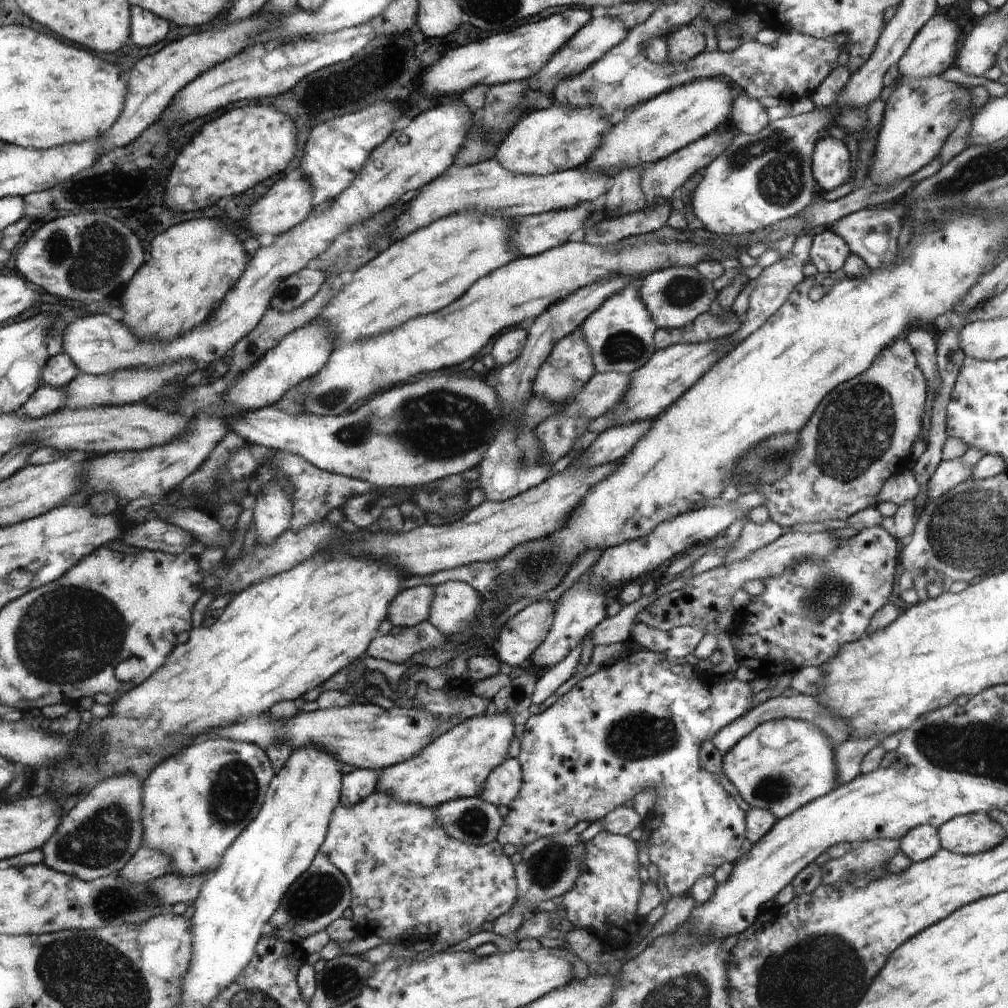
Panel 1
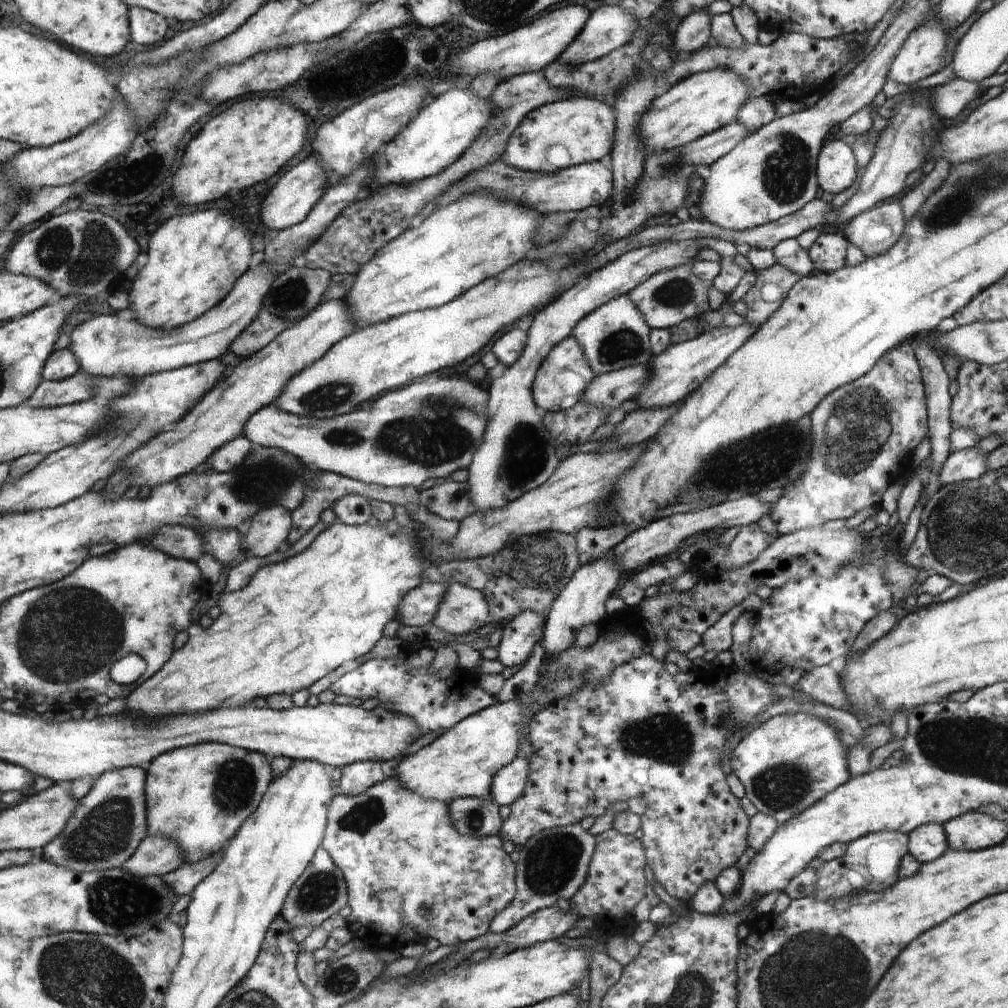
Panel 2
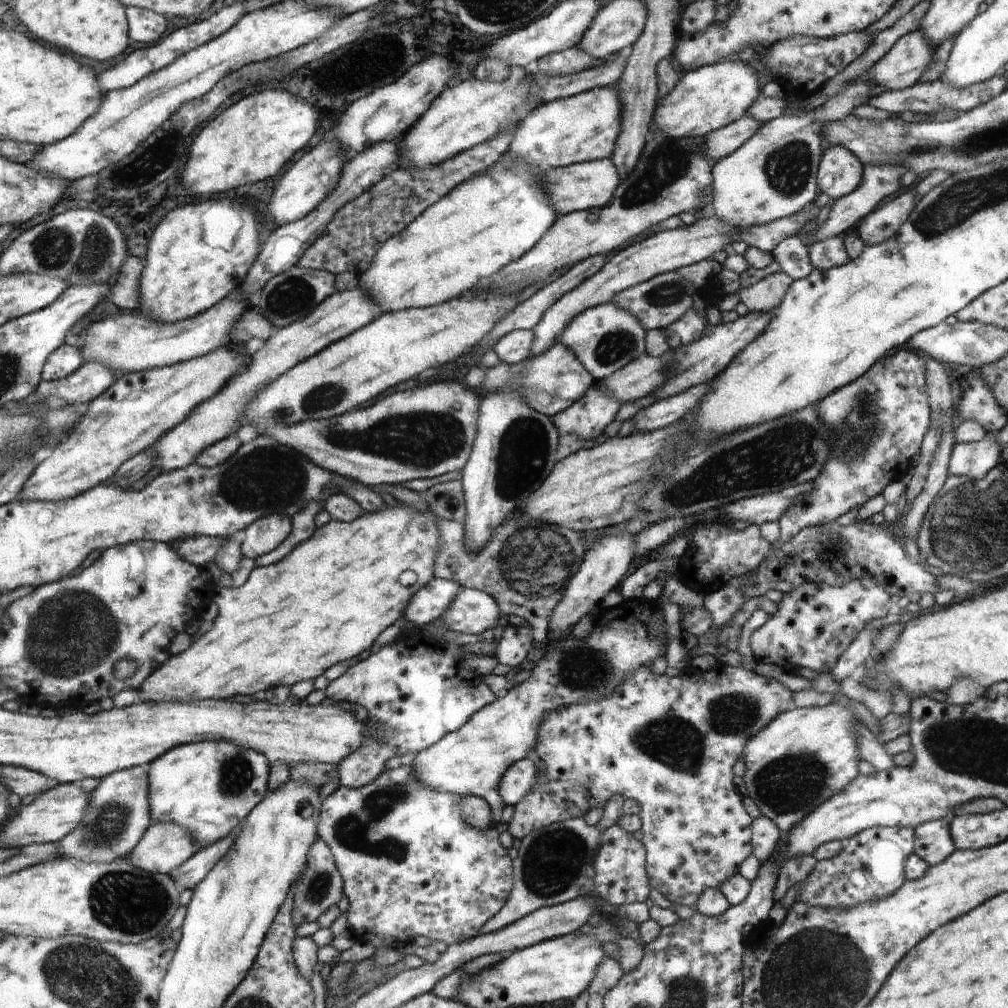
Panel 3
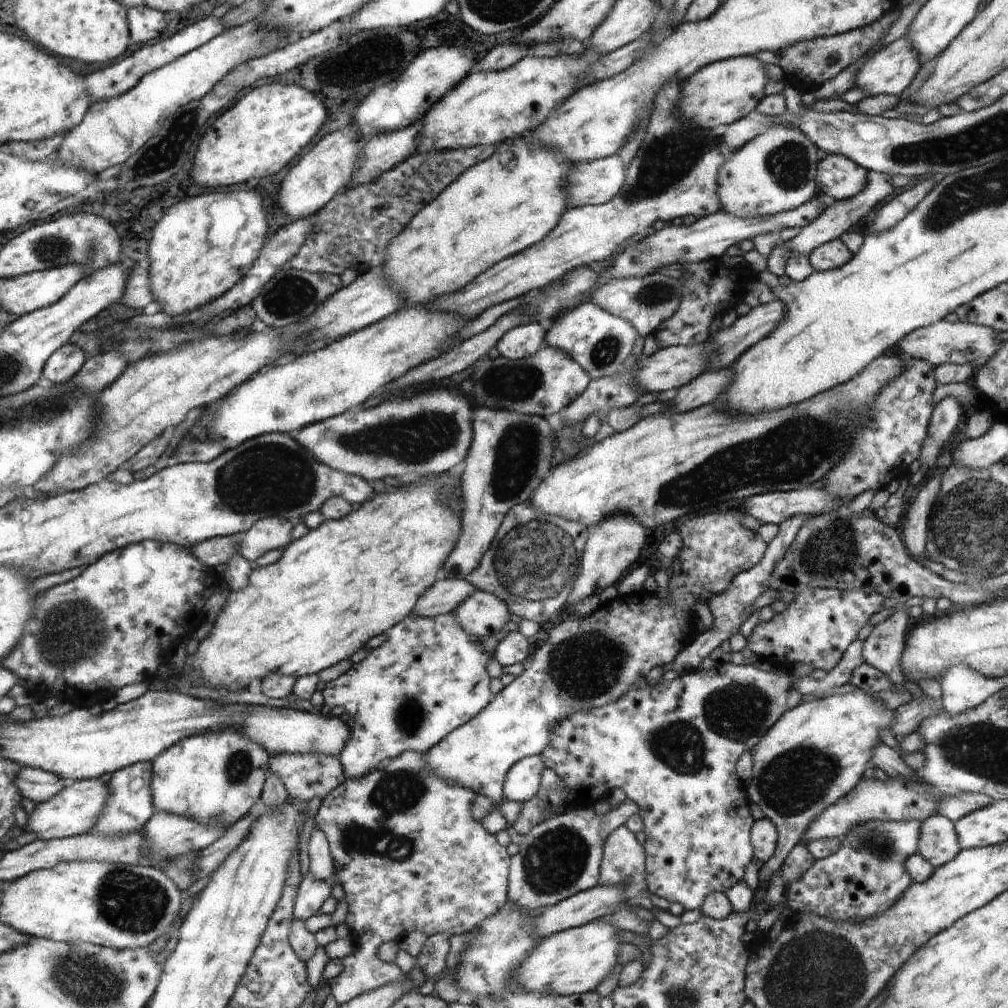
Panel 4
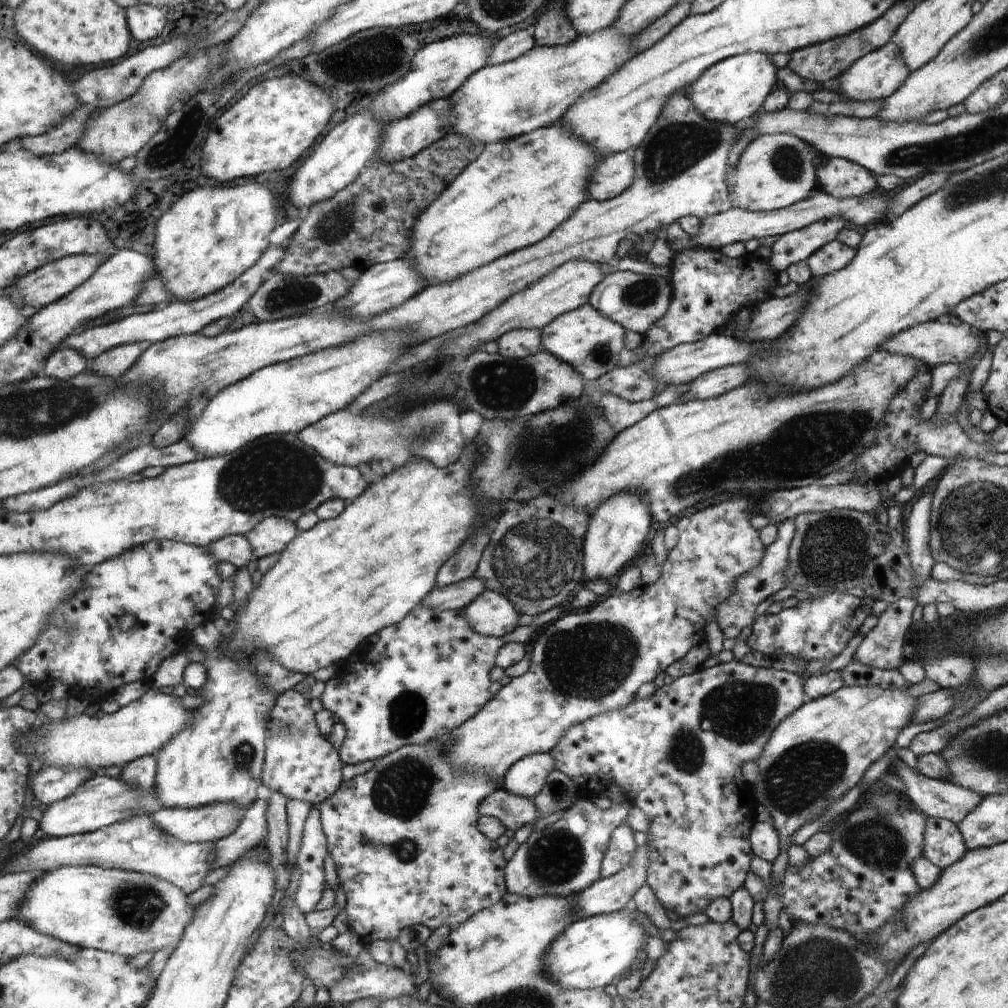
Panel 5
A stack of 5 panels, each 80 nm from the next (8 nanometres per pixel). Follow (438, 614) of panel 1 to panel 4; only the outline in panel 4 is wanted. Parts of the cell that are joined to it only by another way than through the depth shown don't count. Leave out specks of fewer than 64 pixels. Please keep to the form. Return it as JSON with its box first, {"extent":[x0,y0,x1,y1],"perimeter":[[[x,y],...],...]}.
{"extent":[453,591,512,638],"perimeter":[[[485,591],[474,592],[460,607],[454,608],[453,614],[466,632],[479,638],[501,636],[512,628],[506,602]]]}

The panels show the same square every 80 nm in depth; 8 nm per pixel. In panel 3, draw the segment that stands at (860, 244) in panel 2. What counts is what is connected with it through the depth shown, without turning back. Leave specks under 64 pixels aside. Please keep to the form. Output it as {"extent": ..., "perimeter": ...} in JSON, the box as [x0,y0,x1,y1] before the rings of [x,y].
{"extent":[855,190,920,246],"perimeter":[[[911,190],[896,195],[894,200],[882,204],[882,208],[870,212],[866,218],[862,218],[855,230],[862,238],[865,246],[878,244],[888,240],[890,236],[895,236],[898,228],[908,219],[910,212],[920,197]]]}

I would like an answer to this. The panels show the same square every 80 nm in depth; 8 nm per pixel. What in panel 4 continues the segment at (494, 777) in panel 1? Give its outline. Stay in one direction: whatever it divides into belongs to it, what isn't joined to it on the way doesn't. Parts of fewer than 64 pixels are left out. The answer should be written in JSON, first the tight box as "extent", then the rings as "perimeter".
{"extent":[504,755,546,802],"perimeter":[[[531,755],[522,759],[516,766],[510,768],[505,780],[504,797],[514,802],[526,802],[539,792],[542,772],[546,764],[542,756]]]}

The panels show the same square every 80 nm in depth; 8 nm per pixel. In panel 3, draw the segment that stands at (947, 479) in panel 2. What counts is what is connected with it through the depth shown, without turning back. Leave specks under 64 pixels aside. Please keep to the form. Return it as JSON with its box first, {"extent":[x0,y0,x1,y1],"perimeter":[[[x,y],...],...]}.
{"extent":[949,436,1002,479],"perimeter":[[[988,436],[979,442],[956,443],[949,461],[949,474],[982,479],[999,464],[1001,456],[1002,446],[998,446],[998,442]]]}

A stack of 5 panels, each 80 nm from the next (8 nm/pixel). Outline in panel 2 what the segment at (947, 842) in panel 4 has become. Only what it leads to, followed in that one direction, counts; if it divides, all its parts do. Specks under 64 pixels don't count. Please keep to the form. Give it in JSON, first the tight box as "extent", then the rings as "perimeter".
{"extent":[908,822,949,864],"perimeter":[[[936,822],[916,827],[908,838],[908,853],[920,864],[932,862],[949,847],[944,827]]]}

